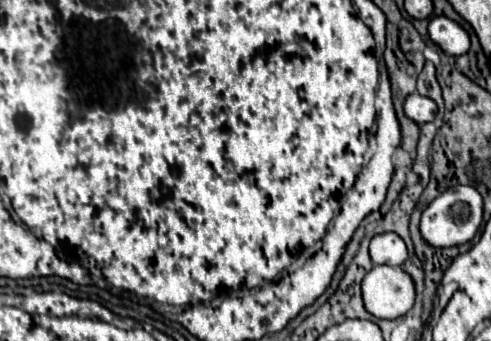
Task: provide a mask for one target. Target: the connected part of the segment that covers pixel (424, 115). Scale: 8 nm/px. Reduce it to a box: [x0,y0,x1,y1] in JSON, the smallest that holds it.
[404,94,436,124]

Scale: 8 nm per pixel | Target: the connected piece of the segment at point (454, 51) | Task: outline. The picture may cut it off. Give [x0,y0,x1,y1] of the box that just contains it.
[428,16,470,56]

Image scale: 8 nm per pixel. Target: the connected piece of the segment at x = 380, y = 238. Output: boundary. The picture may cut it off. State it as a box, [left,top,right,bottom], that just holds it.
[370,232,408,266]

